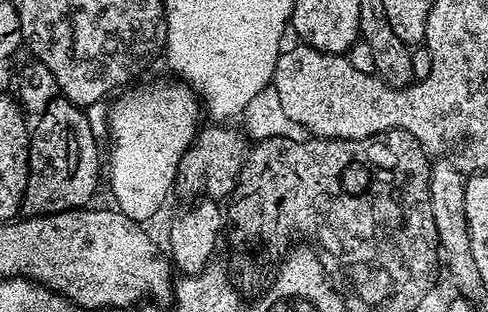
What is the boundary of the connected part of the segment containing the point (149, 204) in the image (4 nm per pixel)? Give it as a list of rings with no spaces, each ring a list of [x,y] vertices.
[[[175,84],[169,89],[164,85],[156,85],[149,93],[125,92],[125,97],[117,103],[116,109],[109,108],[106,113],[106,134],[112,140],[112,150],[106,153],[106,185],[112,188],[118,204],[132,205],[131,220],[136,223],[145,223],[163,210],[160,208],[176,184],[176,171],[180,168],[182,155],[198,132],[197,98],[187,84]]]

